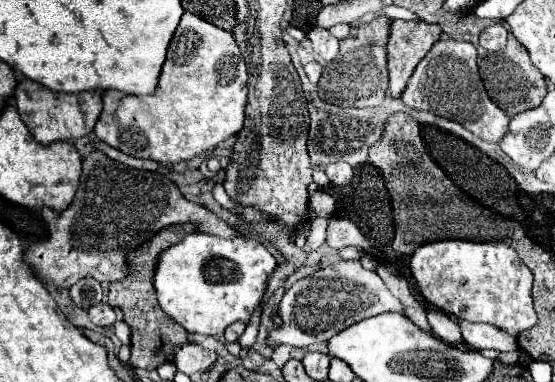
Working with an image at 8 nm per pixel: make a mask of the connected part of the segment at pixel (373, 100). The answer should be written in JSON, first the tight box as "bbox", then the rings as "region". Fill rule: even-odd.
{"bbox":[316,16,392,108],"region":[[[378,16],[372,22],[352,26],[348,38],[340,40],[340,52],[334,62],[326,64],[322,78],[316,86],[318,96],[328,104],[370,108],[380,106],[388,88],[388,68],[386,68],[386,40],[390,32],[392,18]]]}

